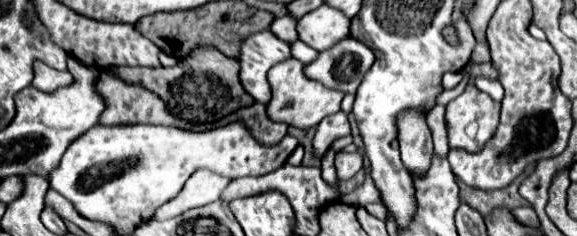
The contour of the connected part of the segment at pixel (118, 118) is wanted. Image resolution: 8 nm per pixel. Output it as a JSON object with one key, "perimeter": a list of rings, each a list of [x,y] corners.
{"perimeter":[[[111,70],[101,72],[97,90],[107,102],[101,124],[107,124],[107,126],[113,126],[113,124],[165,124],[165,126],[171,126],[177,122],[177,118],[165,108],[165,102],[155,92],[147,92],[147,88],[141,88],[141,84],[129,84],[129,82],[121,80],[119,76],[115,76]]]}

